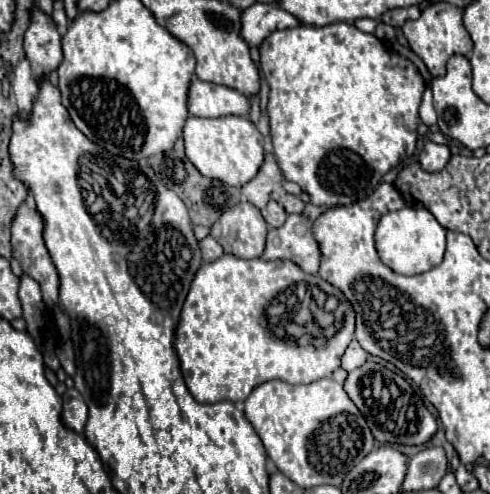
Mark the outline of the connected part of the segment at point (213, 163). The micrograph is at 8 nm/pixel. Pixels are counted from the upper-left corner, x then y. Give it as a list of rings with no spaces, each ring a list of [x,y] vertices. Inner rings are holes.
[[[225,115],[217,119],[201,119],[187,117],[183,127],[185,153],[189,161],[197,167],[203,177],[219,179],[227,185],[241,187],[251,181],[263,161],[263,137],[257,127],[249,121],[249,117],[241,115]]]

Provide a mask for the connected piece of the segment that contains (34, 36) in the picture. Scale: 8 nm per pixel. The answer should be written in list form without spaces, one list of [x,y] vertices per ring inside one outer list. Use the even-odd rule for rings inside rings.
[[[37,5],[31,7],[29,15],[31,23],[25,31],[25,55],[31,63],[33,77],[37,79],[37,73],[41,73],[41,69],[45,69],[45,73],[51,73],[55,67],[59,67],[63,51],[61,35],[53,17],[43,13]]]

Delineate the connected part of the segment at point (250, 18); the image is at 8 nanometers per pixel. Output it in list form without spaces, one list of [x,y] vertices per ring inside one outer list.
[[[255,3],[241,15],[241,33],[249,45],[261,45],[261,41],[277,31],[277,29],[291,29],[301,25],[295,15],[281,9],[279,5],[271,3]]]

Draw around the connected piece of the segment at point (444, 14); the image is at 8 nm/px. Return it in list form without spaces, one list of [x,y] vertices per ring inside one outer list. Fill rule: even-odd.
[[[437,1],[429,7],[425,7],[417,21],[407,21],[403,25],[403,33],[409,41],[409,47],[427,65],[427,69],[433,77],[445,73],[445,63],[449,61],[449,57],[469,55],[473,49],[473,41],[471,41],[467,29],[463,27],[461,17],[463,17],[463,9],[459,9],[451,3],[445,3],[445,1]]]

